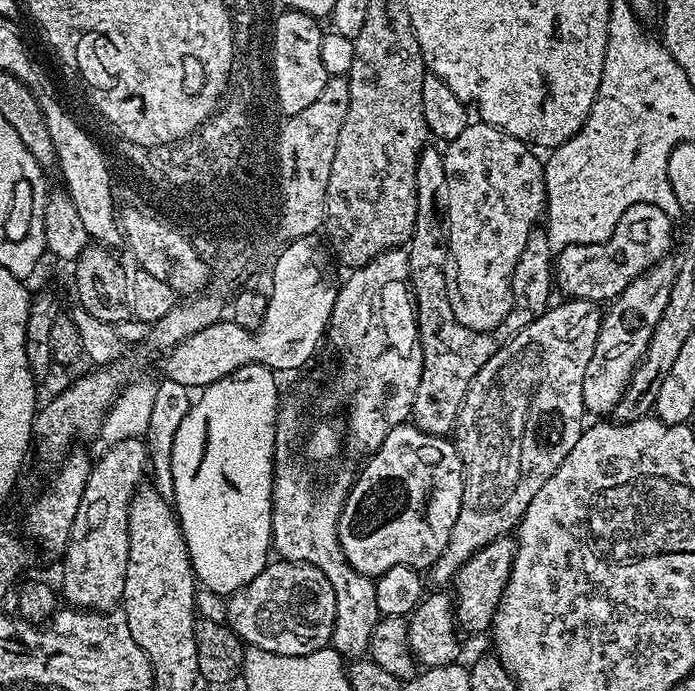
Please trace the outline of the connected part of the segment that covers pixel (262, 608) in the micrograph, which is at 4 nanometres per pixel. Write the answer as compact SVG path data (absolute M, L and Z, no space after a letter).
M271 561L229 600L226 617L229 627L251 647L298 657L329 645L337 616L336 594L326 574L317 567Z

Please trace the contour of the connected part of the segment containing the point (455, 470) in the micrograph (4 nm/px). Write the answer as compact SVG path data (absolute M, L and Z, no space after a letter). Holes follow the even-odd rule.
M405 422L390 430L380 449L367 460L368 465L348 489L338 522L338 538L350 566L369 578L381 576L390 566L403 564L428 570L450 542L450 530L458 518L464 493L464 463L460 461L455 443L443 436L426 434L415 424ZM380 486L396 490L398 494L384 494ZM408 490L408 502L414 498L416 508L396 506L404 502L400 496ZM384 496L390 496L390 502ZM366 506L374 508L368 510L368 518L376 520L374 524L366 520Z

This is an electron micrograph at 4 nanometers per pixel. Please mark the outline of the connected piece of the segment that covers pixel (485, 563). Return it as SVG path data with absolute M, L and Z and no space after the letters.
M511 535L499 536L494 542L483 546L482 550L478 550L468 561L457 571L454 579L455 615L457 625L461 629L464 628L468 632L484 632L487 633L492 626L492 619L496 616L496 611L500 605L500 599L504 596L504 591L508 585L510 572L514 566L516 558L516 540Z

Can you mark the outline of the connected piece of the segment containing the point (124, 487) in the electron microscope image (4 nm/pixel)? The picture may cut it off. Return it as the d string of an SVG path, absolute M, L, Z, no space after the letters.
M134 439L128 441L120 441L117 444L111 445L107 449L109 451L99 461L95 461L93 470L88 476L86 482L86 490L82 494L82 502L78 502L78 514L74 517L74 526L70 530L70 538L68 539L68 547L64 549L62 553L62 559L64 559L64 577L61 578L60 584L64 587L64 594L62 590L62 596L64 596L69 605L73 608L81 610L91 610L93 612L106 612L115 609L117 605L124 599L124 587L126 586L126 562L128 561L128 555L130 554L130 538L128 537L128 507L130 502L134 498L137 488L141 487L145 483L144 471L149 471L149 452L148 445L143 439Z

